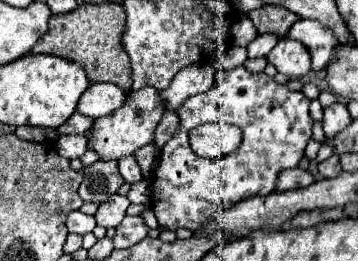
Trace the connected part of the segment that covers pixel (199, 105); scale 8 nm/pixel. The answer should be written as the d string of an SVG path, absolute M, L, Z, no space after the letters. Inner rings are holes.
M237 67L233 71L217 71L215 83L207 93L209 95L203 93L203 95L191 97L189 101L185 101L185 105L181 105L177 115L181 119L181 125L187 125L187 129L181 129L163 145L159 167L155 171L151 205L153 205L159 225L165 229L171 229L171 231L175 231L179 227L197 231L207 219L211 219L211 217L207 217L207 213L211 209L221 211L237 201L243 201L243 199L249 199L255 195L273 193L277 173L281 173L283 169L297 167L299 159L303 157L305 145L311 139L313 119L309 115L309 99L301 91L289 91L285 85L277 83L273 77L269 77L265 73L249 73L245 67ZM203 123L237 125L243 131L241 145L233 153L219 157L219 159L205 159L205 157L195 155L189 145L189 131Z

